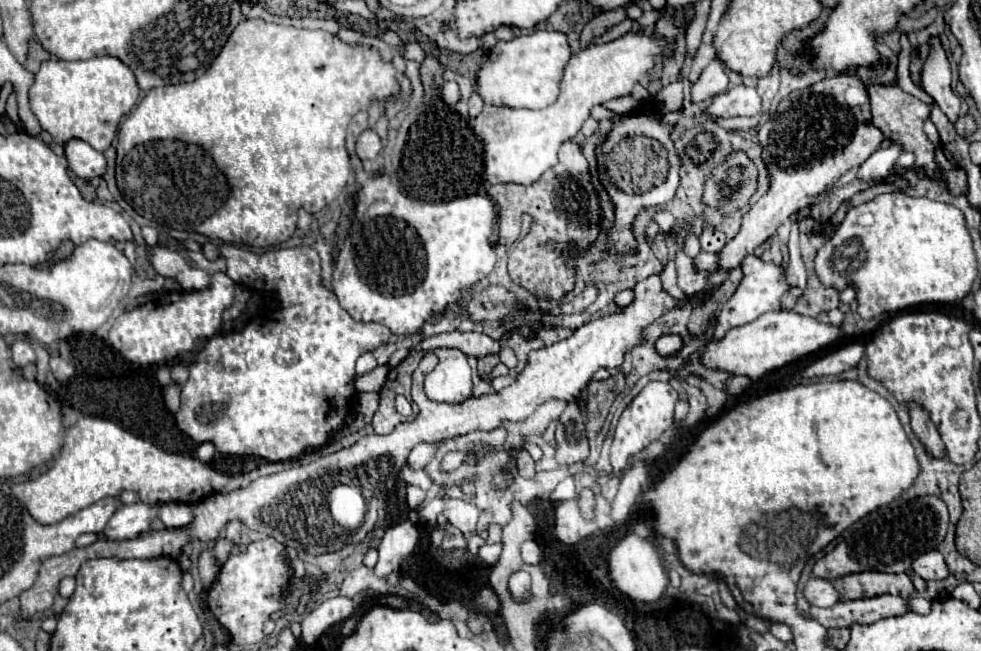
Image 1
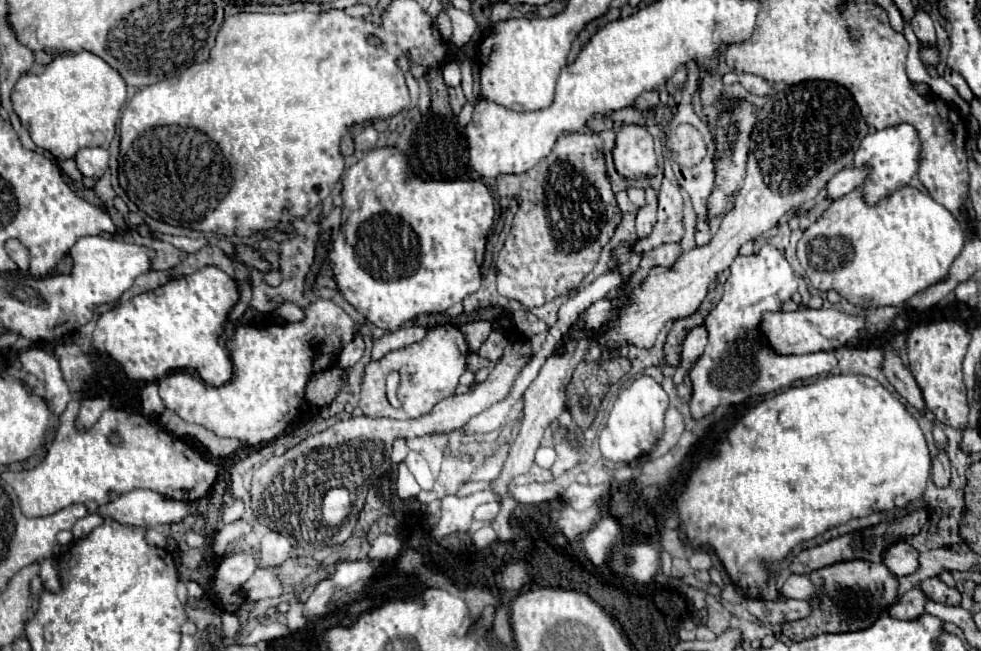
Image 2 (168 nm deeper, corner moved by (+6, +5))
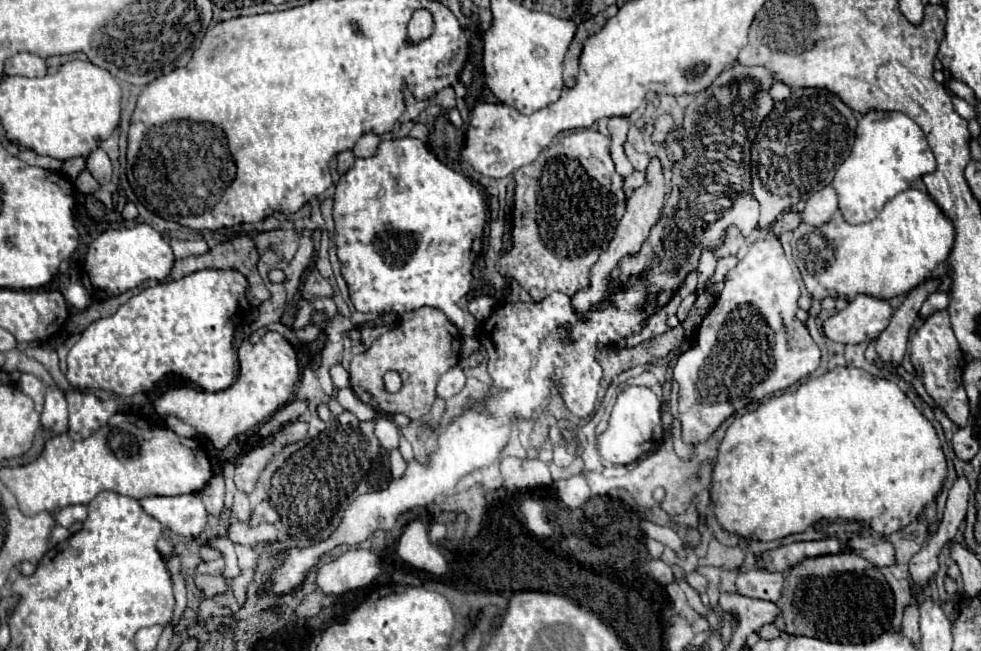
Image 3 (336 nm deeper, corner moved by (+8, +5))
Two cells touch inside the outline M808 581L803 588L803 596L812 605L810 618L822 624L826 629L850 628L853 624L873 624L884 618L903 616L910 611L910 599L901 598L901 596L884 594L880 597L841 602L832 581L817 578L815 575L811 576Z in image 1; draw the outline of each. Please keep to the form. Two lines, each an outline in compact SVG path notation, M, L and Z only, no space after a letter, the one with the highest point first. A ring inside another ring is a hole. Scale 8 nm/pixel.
M815 575L811 576L808 581L803 588L803 596L812 606L830 608L840 602L839 594L833 587L832 581L817 578Z
M884 594L880 597L840 601L830 608L811 606L810 610L810 618L826 629L850 628L853 624L873 624L884 618L903 616L910 611L910 599Z

